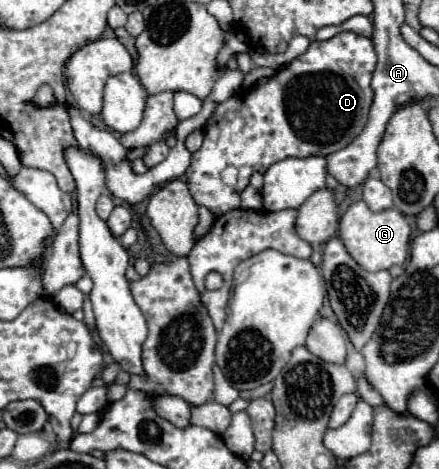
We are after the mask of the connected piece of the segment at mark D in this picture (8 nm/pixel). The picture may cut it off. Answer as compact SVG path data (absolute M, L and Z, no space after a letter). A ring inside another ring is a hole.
M340 32L326 42L312 42L302 56L280 68L258 88L236 92L218 104L204 124L202 148L192 154L186 170L194 202L208 208L214 216L222 216L240 208L240 192L254 172L264 174L274 162L290 156L328 156L346 148L368 120L374 68L376 52L372 40L354 32ZM228 166L240 170L234 188L220 180L220 172Z

